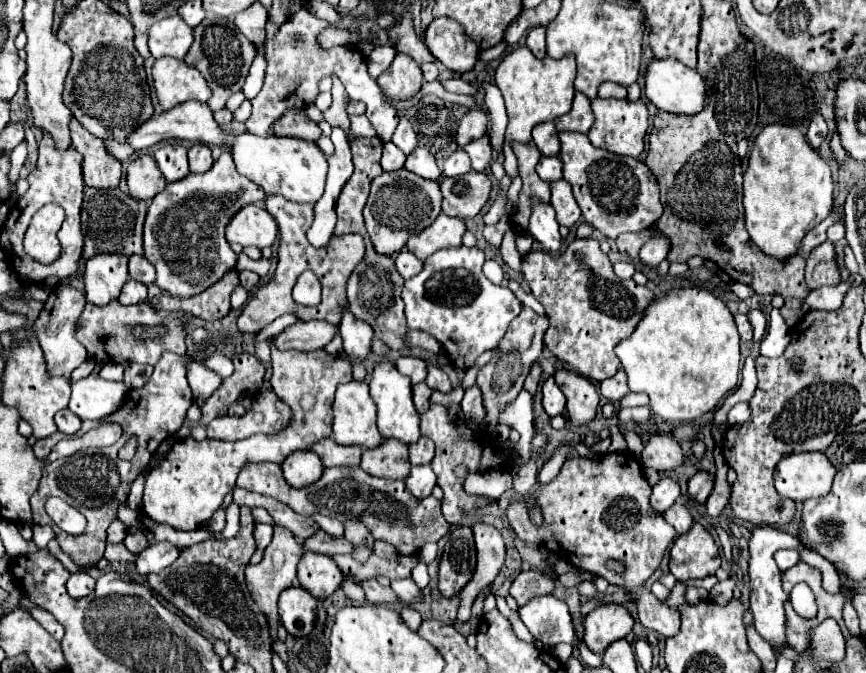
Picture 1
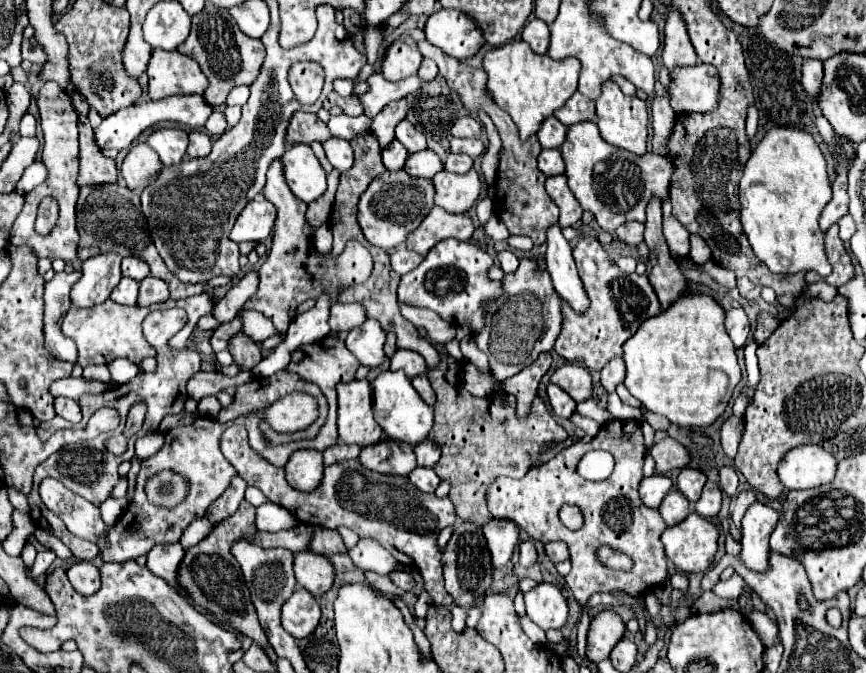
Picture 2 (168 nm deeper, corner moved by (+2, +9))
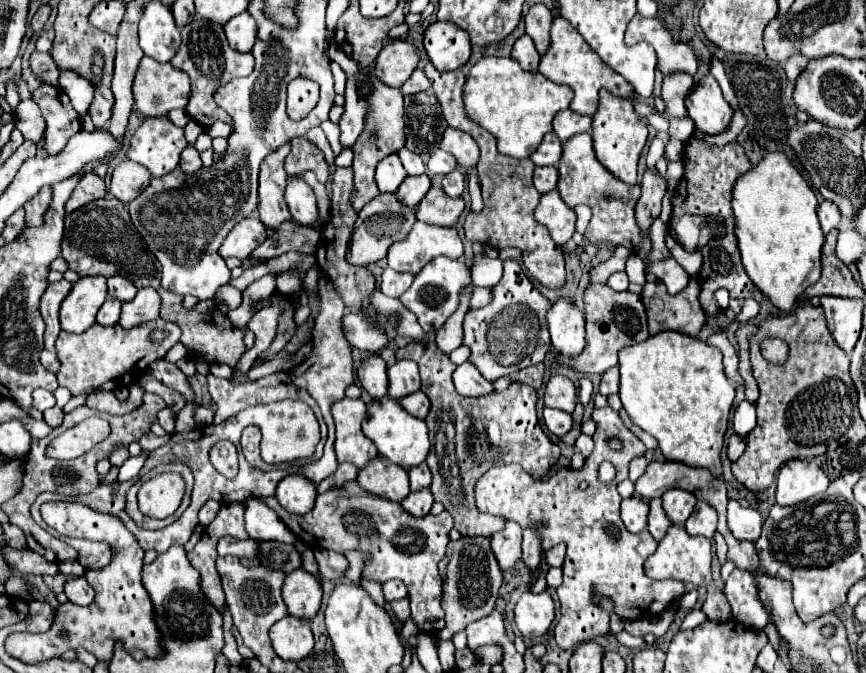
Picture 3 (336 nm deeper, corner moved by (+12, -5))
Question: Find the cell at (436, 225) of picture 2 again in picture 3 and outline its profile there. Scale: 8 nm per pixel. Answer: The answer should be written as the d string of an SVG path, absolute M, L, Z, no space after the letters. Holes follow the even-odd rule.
M416 221L412 231L400 243L394 243L388 249L388 267L416 275L428 261L432 261L434 257L440 257L440 255L444 255L448 259L458 259L462 255L462 241L458 237L458 231L454 227L436 227L436 225L428 225L424 221Z

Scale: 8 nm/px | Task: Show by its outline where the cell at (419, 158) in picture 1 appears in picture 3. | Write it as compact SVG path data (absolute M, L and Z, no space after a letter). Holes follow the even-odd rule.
M420 175L420 177L406 177L404 183L400 185L400 189L396 191L396 197L400 199L400 203L404 203L406 207L416 207L424 195L430 189L430 179L428 175Z

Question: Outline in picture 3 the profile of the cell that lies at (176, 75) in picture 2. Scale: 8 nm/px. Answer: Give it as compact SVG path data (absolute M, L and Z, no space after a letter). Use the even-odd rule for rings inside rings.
M142 57L134 79L134 107L142 115L158 117L166 115L172 109L184 109L188 97L190 97L190 79L188 75L184 75L184 71L172 67L170 63L160 63L152 57Z

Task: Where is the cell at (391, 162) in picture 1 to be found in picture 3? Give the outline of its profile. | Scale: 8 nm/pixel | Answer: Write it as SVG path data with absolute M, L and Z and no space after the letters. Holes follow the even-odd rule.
M388 155L378 163L376 183L382 193L396 193L400 183L406 179L406 171L398 159L398 155Z

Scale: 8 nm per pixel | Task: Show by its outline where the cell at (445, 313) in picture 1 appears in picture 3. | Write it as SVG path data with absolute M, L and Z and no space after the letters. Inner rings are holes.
M436 257L414 277L412 287L400 297L400 301L418 317L420 327L432 335L432 331L440 329L444 321L458 309L460 289L466 287L470 281L472 277L468 265L464 265L462 261L452 261L448 257Z

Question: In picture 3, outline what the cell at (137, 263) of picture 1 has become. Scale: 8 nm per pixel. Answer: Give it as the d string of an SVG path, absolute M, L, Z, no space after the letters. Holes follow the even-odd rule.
M114 275L108 279L108 297L112 297L112 299L130 301L136 295L136 291L138 289L128 279L124 279L120 275Z

